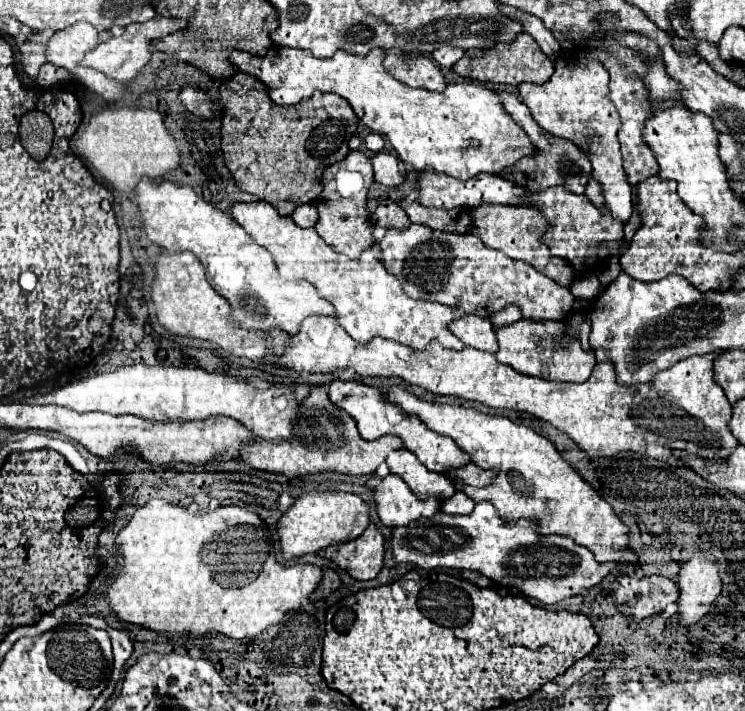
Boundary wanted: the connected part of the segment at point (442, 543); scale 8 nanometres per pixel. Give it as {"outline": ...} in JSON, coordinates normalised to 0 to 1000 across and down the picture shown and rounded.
{"outline":[[[644,706],[631,723],[596,723],[588,717],[577,729],[564,729],[548,740],[529,743],[526,776],[534,790],[556,790],[569,802],[617,799],[639,802],[674,824],[690,824],[706,838],[728,850],[749,850],[752,844],[779,835],[805,821],[821,802],[854,799],[848,790],[800,790],[787,768],[728,768],[728,751],[717,731],[674,734],[658,706]]]}

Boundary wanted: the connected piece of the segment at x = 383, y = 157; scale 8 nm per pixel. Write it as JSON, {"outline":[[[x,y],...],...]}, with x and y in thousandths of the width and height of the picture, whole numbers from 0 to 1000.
{"outline":[[[507,214],[499,222],[499,233],[502,233],[502,250],[505,256],[515,259],[515,262],[537,262],[545,248],[537,242],[534,236],[537,222],[532,217],[518,217],[518,214]]]}

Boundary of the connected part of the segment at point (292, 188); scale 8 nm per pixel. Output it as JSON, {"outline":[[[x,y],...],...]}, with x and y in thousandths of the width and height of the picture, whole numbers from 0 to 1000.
{"outline":[[[317,101],[303,113],[293,138],[298,146],[301,225],[319,264],[357,281],[376,304],[389,304],[397,290],[427,278],[432,242],[467,217],[467,197],[483,172],[467,141],[454,132],[421,129],[397,149],[373,149],[362,141],[360,121],[330,101]]]}

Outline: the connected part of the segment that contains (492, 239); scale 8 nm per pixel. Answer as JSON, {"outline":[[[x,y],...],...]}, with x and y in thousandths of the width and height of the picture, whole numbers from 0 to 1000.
{"outline":[[[644,287],[636,295],[636,315],[639,315],[644,338],[652,346],[671,352],[671,354],[682,357],[690,366],[703,366],[703,368],[714,371],[719,380],[725,380],[736,391],[746,394],[749,399],[757,399],[757,402],[768,399],[768,391],[770,391],[768,371],[757,363],[741,360],[736,354],[736,346],[725,340],[725,321],[730,321],[730,309],[725,309],[725,298],[719,298],[717,293],[674,290],[674,287]]]}

